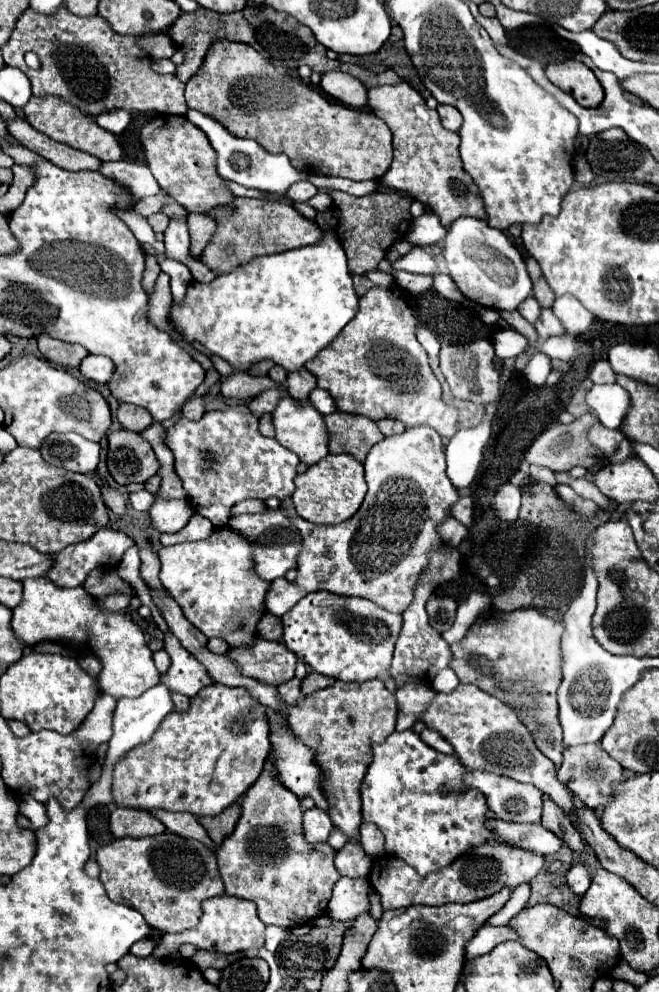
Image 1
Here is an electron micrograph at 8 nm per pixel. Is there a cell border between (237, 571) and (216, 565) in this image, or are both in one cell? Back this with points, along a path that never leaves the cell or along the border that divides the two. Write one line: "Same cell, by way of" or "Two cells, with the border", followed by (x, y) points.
Same cell, by way of (227, 569)

